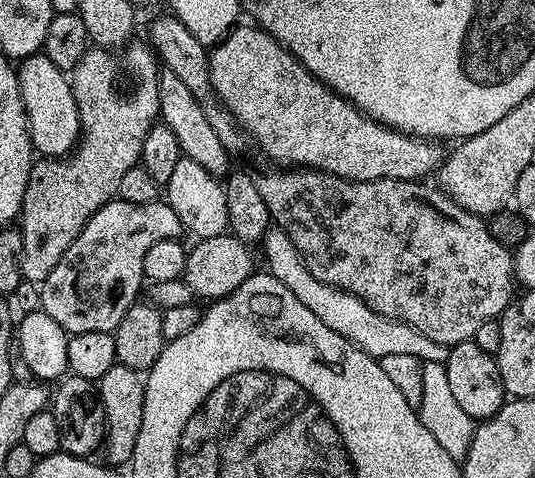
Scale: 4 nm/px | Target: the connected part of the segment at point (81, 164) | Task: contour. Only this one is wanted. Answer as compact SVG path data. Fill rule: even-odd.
M91 46L86 56L74 67L72 86L76 105L82 122L82 134L78 146L61 159L42 157L30 170L28 185L22 202L20 230L24 237L24 273L27 283L41 285L48 273L68 253L68 245L80 237L84 225L100 210L105 203L115 198L120 189L124 173L132 169L142 158L144 137L148 137L154 124L160 119L160 60L149 46L127 46L122 50Z

